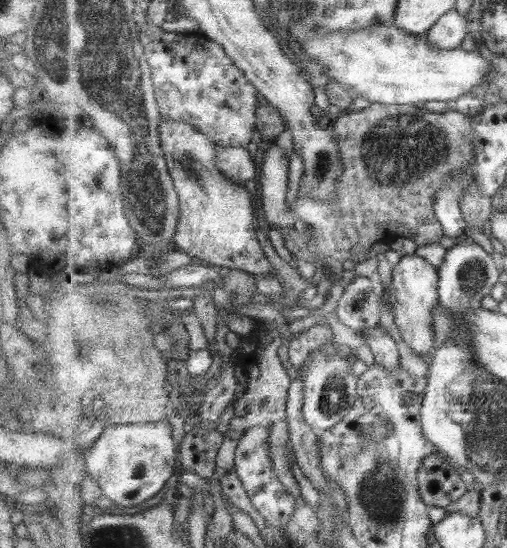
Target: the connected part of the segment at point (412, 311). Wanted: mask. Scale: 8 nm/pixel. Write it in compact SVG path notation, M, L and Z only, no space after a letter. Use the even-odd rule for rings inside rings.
M416 254L403 256L400 261L392 268L391 289L396 302L394 302L394 321L400 331L403 341L412 348L412 351L421 355L425 359L432 357L436 347L435 329L433 328L433 311L439 305L439 273L438 269L428 263L426 259Z

